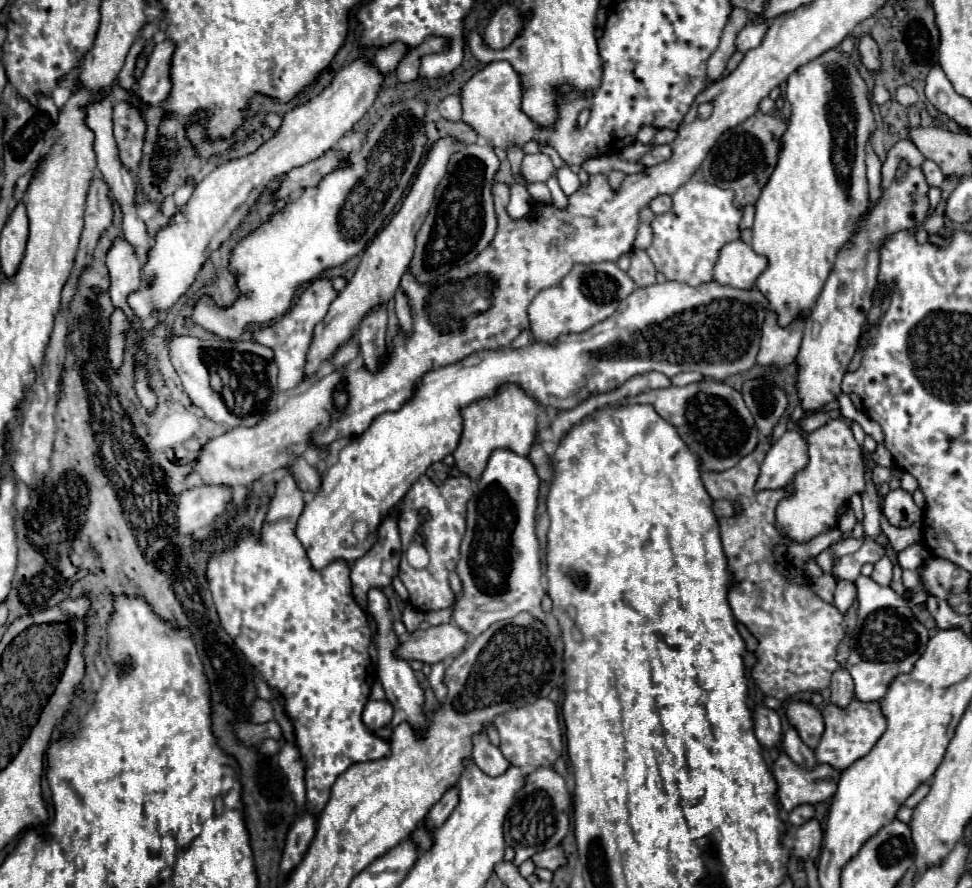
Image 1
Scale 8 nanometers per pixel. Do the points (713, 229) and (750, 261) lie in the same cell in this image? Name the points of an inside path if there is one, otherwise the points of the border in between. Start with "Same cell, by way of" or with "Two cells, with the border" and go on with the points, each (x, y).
Two cells, with the border (713, 281), (714, 268), (716, 262), (718, 261), (720, 250), (726, 244), (729, 244), (734, 240), (741, 239)

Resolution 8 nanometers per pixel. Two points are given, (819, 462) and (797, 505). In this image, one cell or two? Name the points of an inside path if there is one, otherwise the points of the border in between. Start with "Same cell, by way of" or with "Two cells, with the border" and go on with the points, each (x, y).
Same cell, by way of (814, 486)

